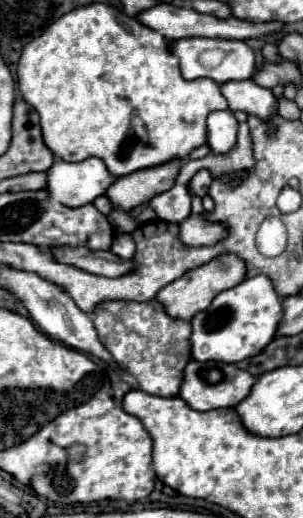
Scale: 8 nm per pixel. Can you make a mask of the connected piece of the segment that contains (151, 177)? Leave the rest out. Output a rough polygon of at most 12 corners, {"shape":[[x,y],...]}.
{"shape":[[182,160],[120,176],[106,196],[134,210],[170,190]]}

